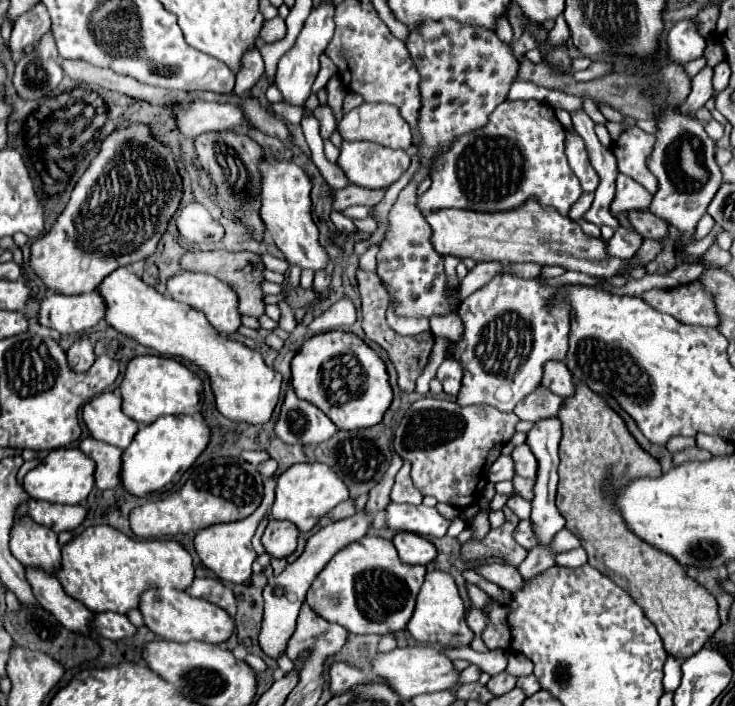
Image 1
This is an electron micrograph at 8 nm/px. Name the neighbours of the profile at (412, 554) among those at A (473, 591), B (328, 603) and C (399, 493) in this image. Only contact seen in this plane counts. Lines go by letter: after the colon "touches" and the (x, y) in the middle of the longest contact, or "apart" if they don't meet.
A: apart
B: touches (401, 559)
C: apart

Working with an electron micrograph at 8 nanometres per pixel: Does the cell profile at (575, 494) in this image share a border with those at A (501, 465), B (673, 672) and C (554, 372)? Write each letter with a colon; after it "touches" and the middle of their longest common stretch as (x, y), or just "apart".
A: apart
B: touches (675, 657)
C: touches (574, 391)

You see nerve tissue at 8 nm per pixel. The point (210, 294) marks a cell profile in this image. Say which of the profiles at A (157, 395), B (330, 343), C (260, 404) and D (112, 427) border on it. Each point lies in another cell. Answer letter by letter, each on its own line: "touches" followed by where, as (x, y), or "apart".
A: apart
B: apart
C: touches (198, 310)
D: apart

